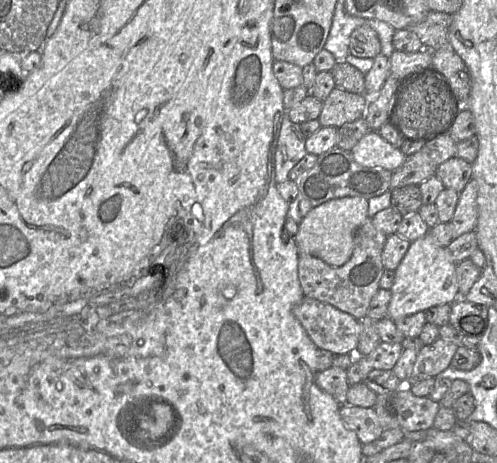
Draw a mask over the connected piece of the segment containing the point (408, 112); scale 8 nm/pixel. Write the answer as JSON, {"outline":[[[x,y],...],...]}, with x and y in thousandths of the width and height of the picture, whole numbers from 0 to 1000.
{"outline":[[[859,153],[797,199],[783,263],[821,300],[853,300],[895,287],[913,263],[928,229],[897,171],[881,156]]]}

